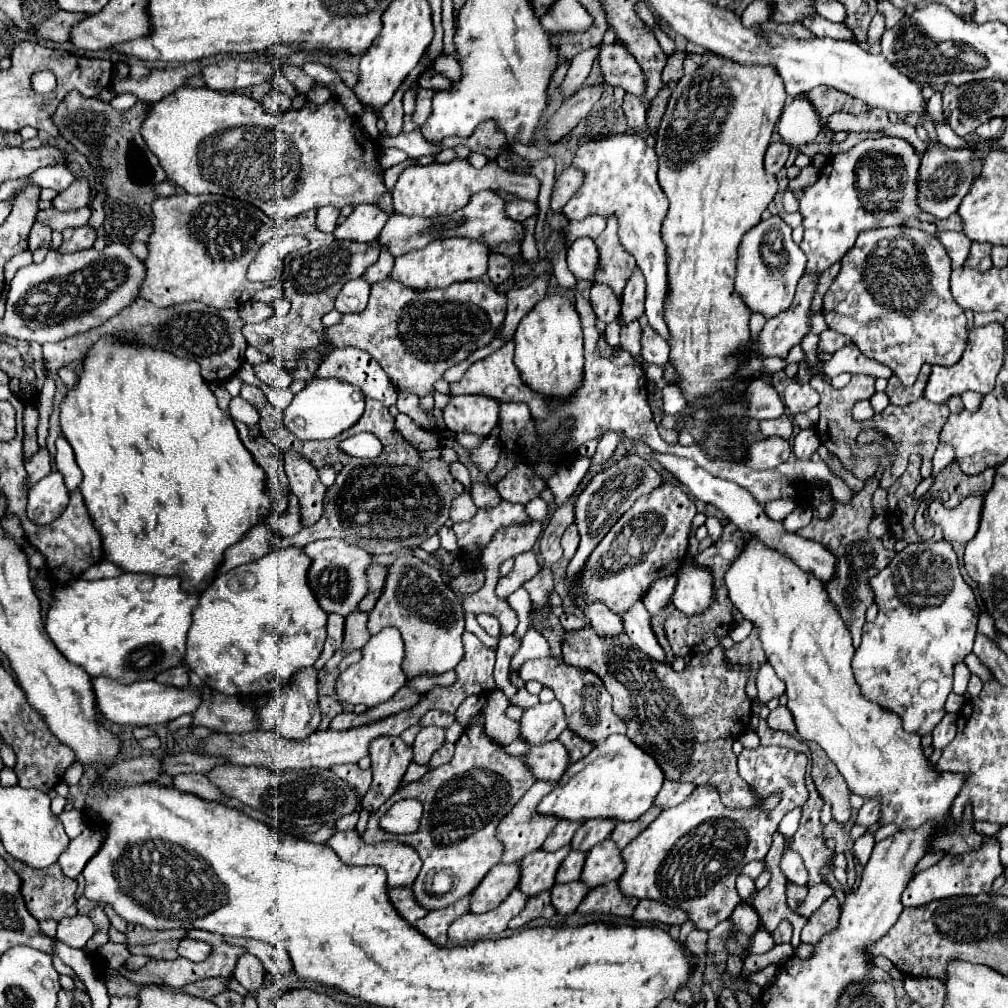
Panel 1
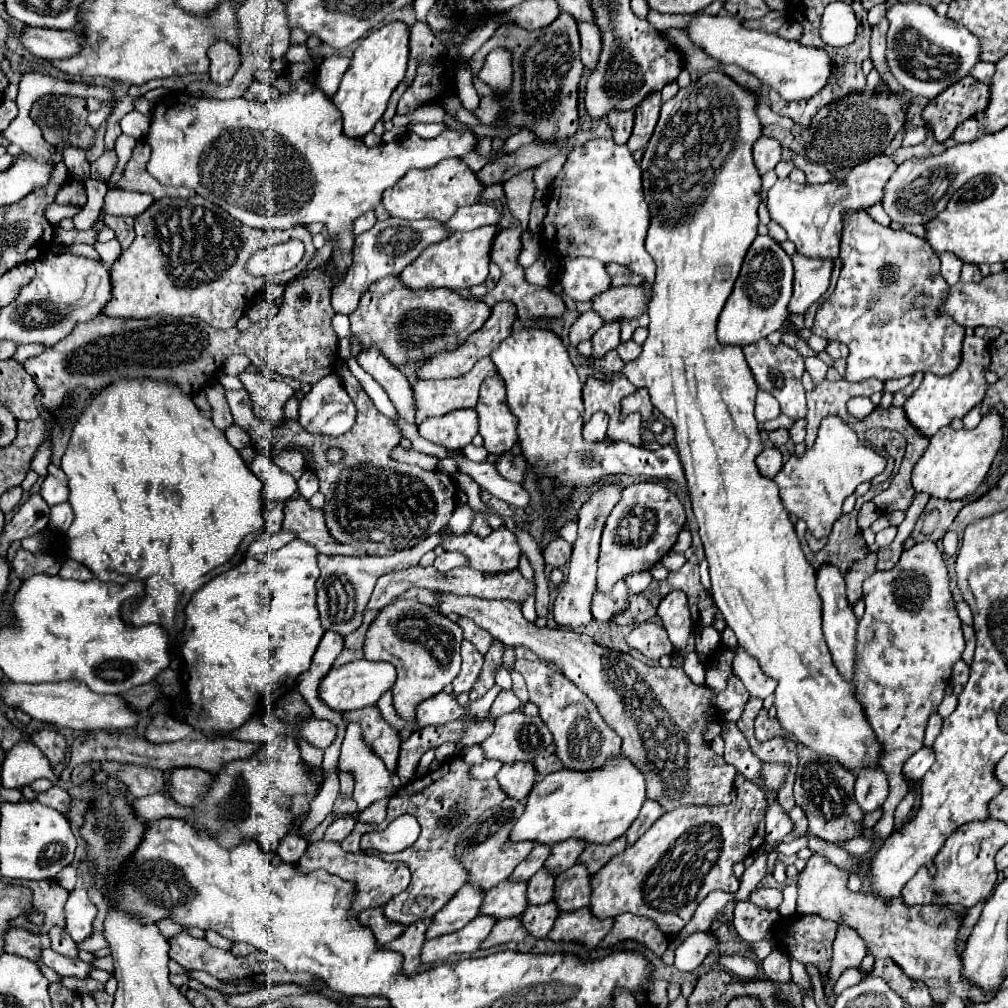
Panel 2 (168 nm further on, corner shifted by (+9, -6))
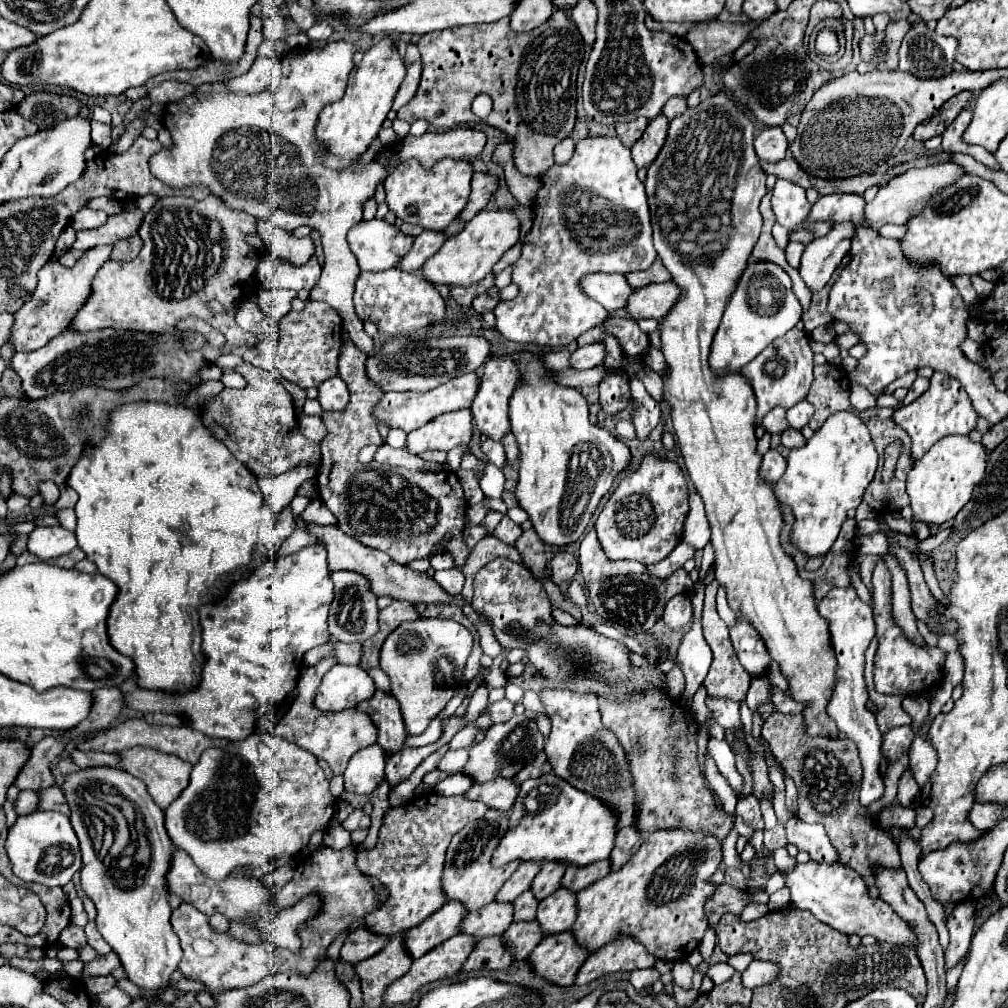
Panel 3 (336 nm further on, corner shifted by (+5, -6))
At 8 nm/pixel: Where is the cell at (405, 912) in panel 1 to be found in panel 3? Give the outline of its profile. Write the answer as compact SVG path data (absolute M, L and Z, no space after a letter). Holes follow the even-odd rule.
M358 927L348 935L338 961L342 961L342 963L364 961L364 959L376 955L378 951L382 951L386 947L386 943L388 943L388 937L382 937L382 935L378 937L378 935L370 933L368 929Z

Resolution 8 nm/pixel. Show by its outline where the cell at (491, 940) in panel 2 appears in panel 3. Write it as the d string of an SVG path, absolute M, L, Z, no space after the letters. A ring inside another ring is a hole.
M480 939L474 945L474 951L470 953L468 961L462 965L462 971L478 971L478 969L490 969L500 971L506 969L512 963L512 955L502 947L502 939Z

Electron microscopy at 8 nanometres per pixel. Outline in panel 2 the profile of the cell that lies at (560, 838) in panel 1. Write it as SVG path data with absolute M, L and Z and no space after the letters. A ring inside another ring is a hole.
M536 845L536 847L532 849L532 853L514 869L512 877L514 877L514 879L524 879L524 881L528 881L536 871L540 871L540 869L544 867L548 855L550 855L550 847L546 847L546 845Z

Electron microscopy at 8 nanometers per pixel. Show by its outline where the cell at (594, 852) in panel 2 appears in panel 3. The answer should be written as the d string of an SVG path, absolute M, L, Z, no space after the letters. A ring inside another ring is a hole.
M604 859L602 863L590 863L590 867L582 867L582 871L574 871L574 867L566 867L560 887L578 893L578 891L586 889L588 885L592 885L594 881L606 877L608 873L610 873L608 859Z

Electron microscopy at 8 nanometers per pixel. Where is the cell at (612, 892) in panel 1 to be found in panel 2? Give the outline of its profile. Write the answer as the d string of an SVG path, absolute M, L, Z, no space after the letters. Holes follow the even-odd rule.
M582 907L576 911L560 913L560 919L556 921L548 937L554 941L578 941L592 949L606 937L612 925L614 919L598 919L592 915L590 907Z

